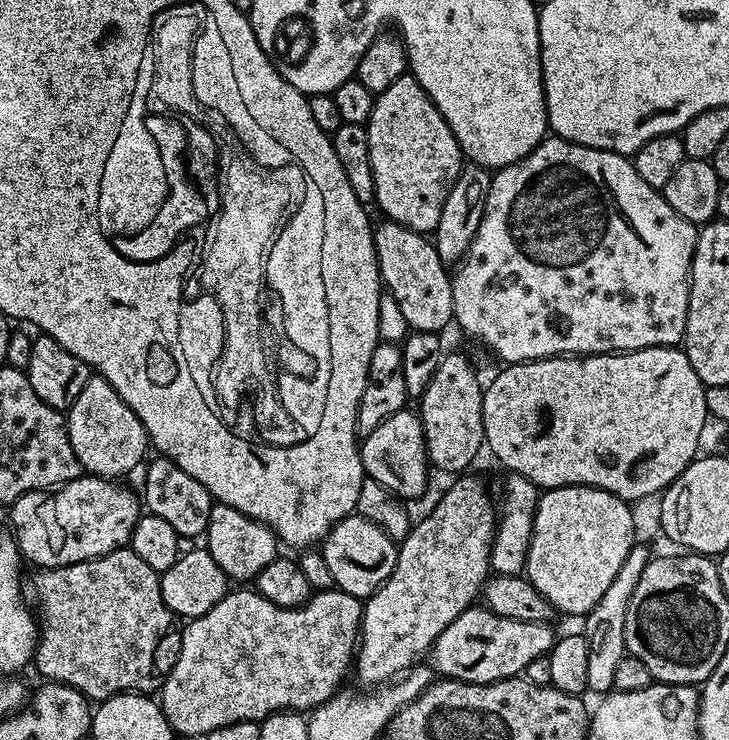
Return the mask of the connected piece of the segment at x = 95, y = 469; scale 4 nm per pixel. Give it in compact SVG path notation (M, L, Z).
M98 374L89 375L86 386L82 386L82 394L72 403L72 407L67 409L66 419L68 422L68 433L70 434L70 446L74 446L74 454L78 458L81 469L85 473L105 478L124 478L127 472L132 472L136 467L141 467L145 459L144 451L149 451L150 441L138 414L118 398L118 390L110 386Z

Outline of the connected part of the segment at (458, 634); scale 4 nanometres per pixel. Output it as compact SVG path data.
M486 606L467 608L432 643L430 667L441 677L471 684L489 684L520 676L534 658L547 656L556 645L558 636L552 633L552 626L548 622L535 624L499 616Z

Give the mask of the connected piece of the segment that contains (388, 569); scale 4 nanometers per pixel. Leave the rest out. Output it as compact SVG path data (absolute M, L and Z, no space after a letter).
M353 514L333 524L322 541L322 551L326 566L330 569L333 585L351 596L367 598L380 589L386 578L390 578L394 570L398 544L374 522L370 522L365 516Z

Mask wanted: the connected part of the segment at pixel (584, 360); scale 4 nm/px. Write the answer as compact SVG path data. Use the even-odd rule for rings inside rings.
M673 346L670 348L639 348L637 352L618 352L615 354L569 354L567 356L549 356L546 360L529 360L527 364L509 364L501 367L501 372L493 378L492 381L487 381L484 388L484 401L482 402L482 418L484 419L484 443L487 451L492 451L502 463L508 467L509 473L517 476L525 476L530 482L534 482L537 488L547 490L550 488L575 488L583 486L585 488L601 488L610 494L614 494L618 498L629 502L635 500L644 500L647 496L653 498L659 497L664 489L671 486L684 472L684 467L697 459L700 448L700 435L704 432L704 423L709 423L710 417L708 415L708 407L706 406L706 394L704 393L706 385L700 381L698 374L694 374L694 366L690 366L690 358L679 347Z

